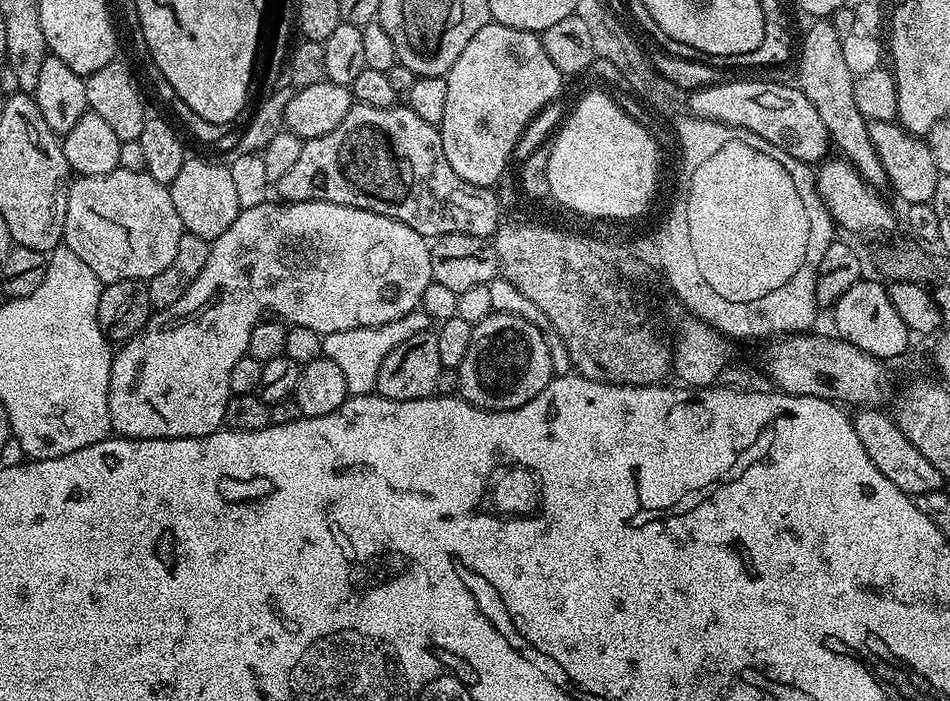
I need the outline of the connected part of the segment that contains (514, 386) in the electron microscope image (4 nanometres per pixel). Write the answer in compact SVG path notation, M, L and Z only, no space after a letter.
M493 311L473 323L470 347L458 371L459 395L475 408L489 408L492 412L526 406L554 378L550 350L540 328L526 322L526 318Z

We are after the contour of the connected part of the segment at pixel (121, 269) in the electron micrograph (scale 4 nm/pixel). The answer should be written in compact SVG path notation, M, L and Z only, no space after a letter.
M121 167L110 174L73 179L68 190L66 218L63 243L74 250L104 284L112 284L115 280L151 280L154 274L166 270L166 266L174 262L178 242L185 234L182 218L178 218L178 210L174 210L171 191L154 182L146 171L135 172Z

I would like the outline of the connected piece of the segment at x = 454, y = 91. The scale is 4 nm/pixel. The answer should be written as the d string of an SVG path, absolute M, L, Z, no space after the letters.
M495 22L482 26L446 77L446 114L438 127L454 174L483 188L496 186L520 135L563 84L566 78L550 62L537 33Z

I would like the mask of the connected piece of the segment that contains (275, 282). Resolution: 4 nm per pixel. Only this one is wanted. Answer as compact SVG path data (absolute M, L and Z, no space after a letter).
M311 200L297 204L272 203L265 202L253 208L241 210L238 218L234 218L234 222L230 222L230 230L226 230L226 234L211 241L206 266L202 266L202 274L198 274L198 278L194 278L194 282L190 282L186 294L182 294L182 298L178 298L178 302L174 302L174 306L153 311L143 330L136 336L123 341L115 349L112 369L110 370L108 405L110 406L112 430L117 437L129 440L177 440L191 436L208 436L211 432L221 431L226 414L226 402L232 395L230 370L234 370L234 365L242 357L248 355L250 330L254 330L254 326L260 323L262 317L267 313L264 312L267 308L272 311L269 313L283 318L289 325L306 326L310 330L319 332L321 336L325 336L326 334L334 334L334 330L382 326L386 322L394 322L406 314L415 312L421 307L427 287L433 282L432 250L429 241L422 234L418 234L418 230L410 230L410 226L406 226L389 216L325 200Z

